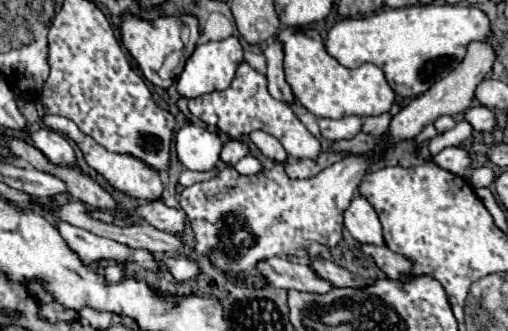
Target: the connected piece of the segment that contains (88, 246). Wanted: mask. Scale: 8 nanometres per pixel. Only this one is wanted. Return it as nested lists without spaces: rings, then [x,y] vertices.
[[[65,221],[59,223],[59,233],[67,241],[67,245],[77,251],[77,255],[83,259],[83,263],[97,263],[99,259],[107,261],[135,261],[151,271],[157,271],[157,263],[153,255],[145,249],[133,249],[127,245],[119,245],[111,239],[103,239],[93,235],[91,231],[77,229]]]

